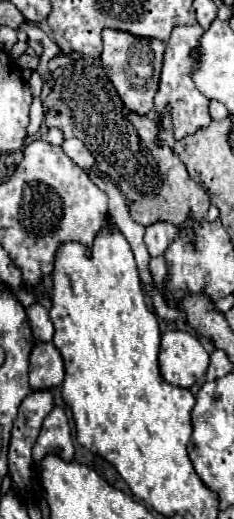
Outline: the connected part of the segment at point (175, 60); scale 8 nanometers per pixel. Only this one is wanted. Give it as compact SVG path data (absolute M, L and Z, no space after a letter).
M193 24L193 26L177 26L171 32L171 38L169 38L167 48L165 48L161 82L159 82L159 90L155 94L155 100L153 100L153 112L157 114L157 120L163 120L167 106L171 108L173 136L175 136L175 140L181 140L185 136L191 136L197 130L207 128L211 124L209 98L197 90L197 86L195 86L193 78L191 78L195 74L195 66L197 66L197 58L195 58L193 52L199 48L199 42L201 42L203 32L205 30L201 30L199 24Z

